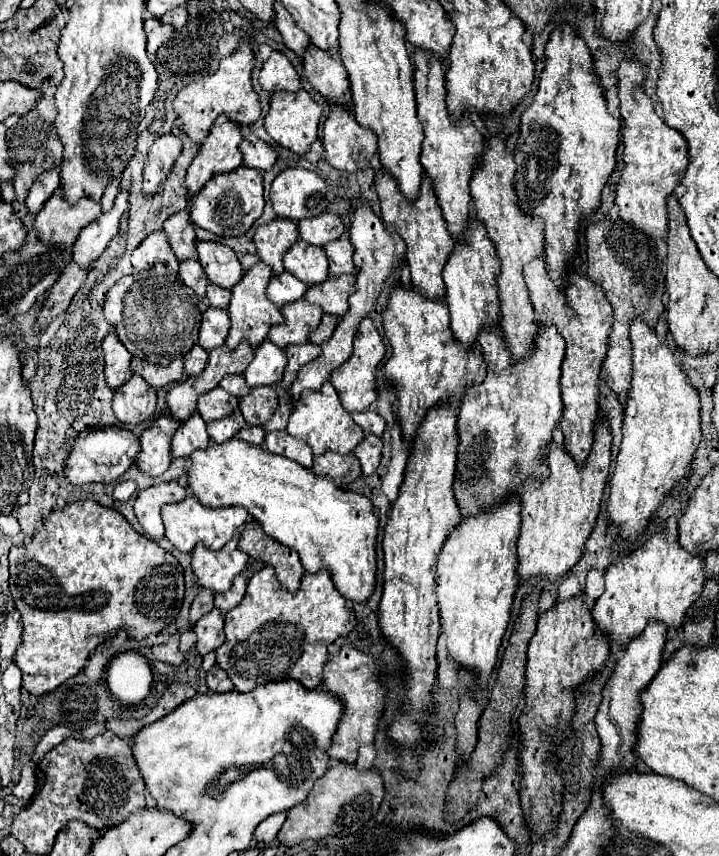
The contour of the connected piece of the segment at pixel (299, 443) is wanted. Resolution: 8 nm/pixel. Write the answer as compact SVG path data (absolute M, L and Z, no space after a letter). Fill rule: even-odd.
M272 430L272 432L266 432L264 444L266 444L268 452L290 458L290 460L302 464L304 468L312 468L312 458L314 456L310 452L310 446L302 438L290 436L286 430L282 430L282 432Z

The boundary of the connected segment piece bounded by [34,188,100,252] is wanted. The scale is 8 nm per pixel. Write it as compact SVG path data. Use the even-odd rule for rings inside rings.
M58 188L58 192L36 214L34 230L38 240L66 252L76 242L80 230L98 216L100 204L86 198L78 200L78 204L66 204L66 200L62 200L62 190Z

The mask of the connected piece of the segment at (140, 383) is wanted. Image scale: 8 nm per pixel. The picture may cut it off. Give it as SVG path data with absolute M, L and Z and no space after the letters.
M134 374L114 392L112 408L122 424L140 424L152 418L156 410L156 390Z

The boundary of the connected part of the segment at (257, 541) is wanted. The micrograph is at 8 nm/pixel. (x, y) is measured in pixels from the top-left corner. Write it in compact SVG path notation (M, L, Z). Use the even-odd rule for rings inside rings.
M254 520L248 522L246 528L242 530L238 548L248 554L254 560L260 560L264 564L270 564L276 572L278 582L290 590L296 592L300 588L300 580L304 576L304 568L300 564L298 552L276 542L274 538L266 536L262 526Z

